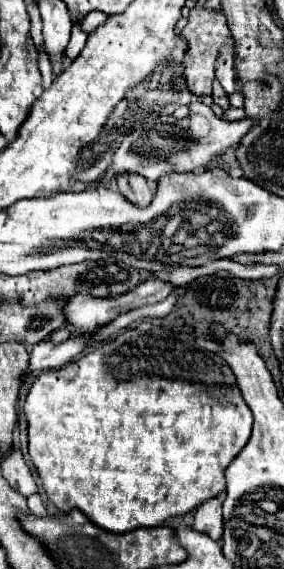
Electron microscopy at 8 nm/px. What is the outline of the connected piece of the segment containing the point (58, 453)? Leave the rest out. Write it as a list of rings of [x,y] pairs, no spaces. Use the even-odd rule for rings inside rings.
[[[127,329],[125,333],[117,335],[113,341],[105,341],[99,347],[95,347],[91,353],[79,357],[77,361],[55,369],[41,373],[35,383],[31,385],[25,401],[25,415],[29,421],[29,457],[35,465],[37,475],[43,481],[43,489],[49,497],[49,501],[63,513],[69,513],[71,509],[83,511],[93,523],[103,527],[105,531],[113,533],[125,533],[137,527],[155,527],[161,525],[165,519],[185,515],[193,511],[197,505],[205,503],[207,499],[217,497],[225,489],[225,467],[237,457],[237,453],[247,445],[251,437],[251,425],[253,415],[243,401],[239,387],[235,383],[235,375],[229,369],[229,365],[211,351],[203,351],[193,345],[195,339],[187,333],[173,331],[173,329],[151,329],[147,333],[139,329]]]

